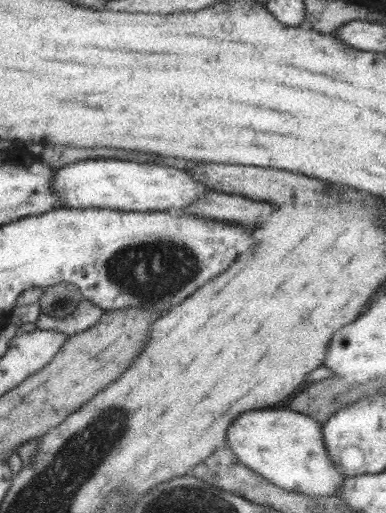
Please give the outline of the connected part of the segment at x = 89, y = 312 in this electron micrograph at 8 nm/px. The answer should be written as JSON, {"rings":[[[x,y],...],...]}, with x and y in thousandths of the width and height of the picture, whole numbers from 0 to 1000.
{"rings":[[[215,583],[181,614],[150,622],[150,618],[130,618],[106,610],[88,634],[98,641],[153,645],[187,657],[194,649],[244,634],[256,624],[264,606],[225,583]]]}

